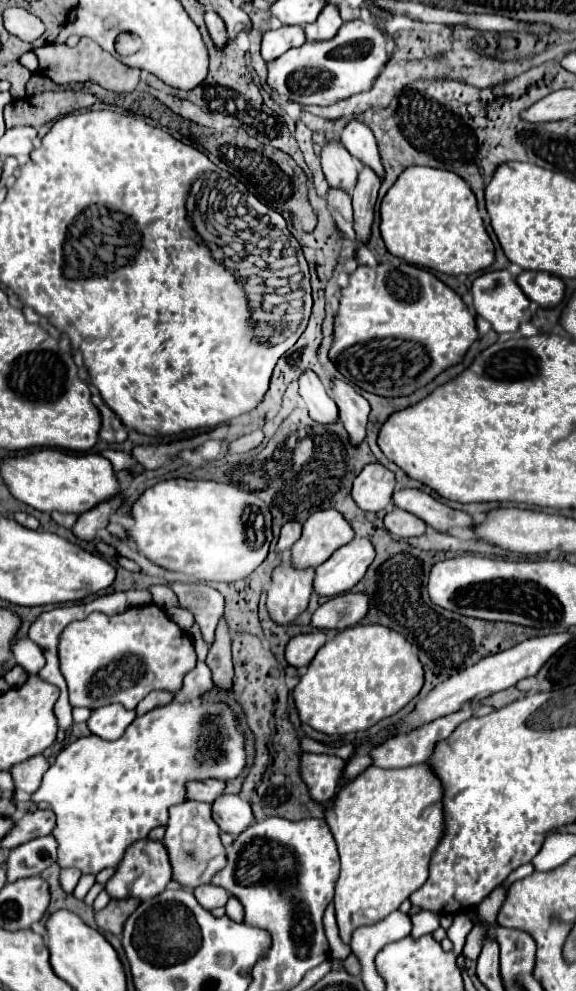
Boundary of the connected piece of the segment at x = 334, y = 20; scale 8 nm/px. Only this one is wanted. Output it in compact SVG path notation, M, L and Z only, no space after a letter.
M330 3L328 9L324 9L324 13L320 13L320 17L314 23L308 23L304 27L304 31L308 41L330 41L332 37L336 37L340 27L342 27L342 19L338 15L338 9L336 5Z

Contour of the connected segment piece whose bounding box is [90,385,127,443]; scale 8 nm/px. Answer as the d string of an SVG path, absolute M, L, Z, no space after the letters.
M90 385L90 391L94 393L94 403L98 405L101 415L101 428L99 431L99 438L108 443L122 443L127 439L127 429L124 423L118 419L118 415L102 401L100 391Z

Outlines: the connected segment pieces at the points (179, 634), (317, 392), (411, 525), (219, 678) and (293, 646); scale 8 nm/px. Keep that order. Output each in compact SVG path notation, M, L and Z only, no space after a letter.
M152 603L132 607L118 615L90 613L82 621L72 621L60 635L58 659L60 671L68 683L72 707L86 707L94 711L110 703L122 703L126 709L136 709L136 705L154 689L180 689L184 675L196 665L196 651L188 635L164 613L162 607Z
M304 373L300 377L300 395L314 421L322 425L332 425L338 421L338 407L328 397L326 385L314 373Z
M398 507L384 517L384 525L392 535L398 535L404 539L426 533L426 523L422 519L418 519L416 515L410 515L408 511L402 511Z
M220 619L216 627L216 637L206 657L206 665L212 671L212 679L218 687L232 687L232 653L230 653L230 631L226 629L226 621Z
M314 631L308 635L298 635L290 639L286 645L286 661L298 669L304 669L310 665L310 661L316 657L318 649L328 641L328 637L322 631Z

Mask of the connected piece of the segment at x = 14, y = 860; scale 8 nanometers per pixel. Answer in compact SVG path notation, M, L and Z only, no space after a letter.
M52 835L38 837L24 845L14 847L6 861L8 881L12 883L22 877L40 875L56 861L56 853L58 853L58 841Z

